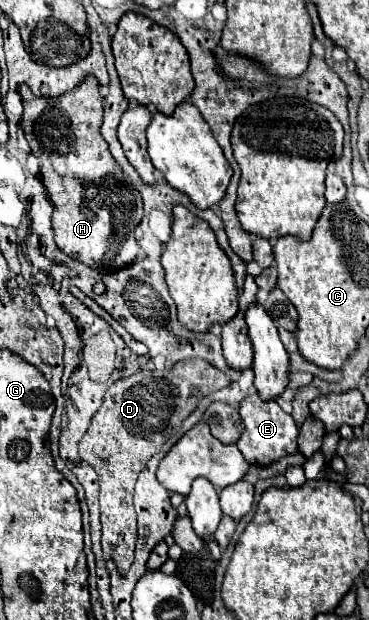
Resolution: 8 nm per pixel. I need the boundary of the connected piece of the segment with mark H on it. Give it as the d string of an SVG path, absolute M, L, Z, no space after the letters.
M89 75L75 91L65 93L55 99L35 97L27 85L19 85L19 93L23 97L23 129L25 137L31 145L31 153L41 161L41 177L47 189L47 195L55 207L53 211L53 231L57 247L69 255L85 263L87 267L99 273L113 273L121 267L133 263L139 255L139 245L135 241L135 227L143 217L141 195L129 185L129 179L115 163L113 155L107 149L107 143L101 139L101 123L103 123L103 97L99 95L99 83L93 75Z

